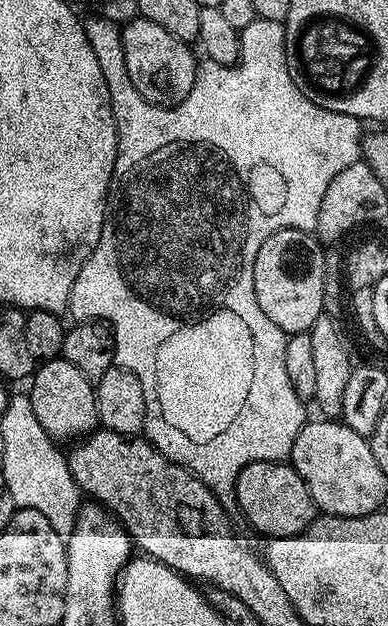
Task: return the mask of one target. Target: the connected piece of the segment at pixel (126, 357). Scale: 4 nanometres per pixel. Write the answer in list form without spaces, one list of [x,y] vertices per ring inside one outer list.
[[[258,18],[251,22],[251,26],[240,29],[241,55],[236,64],[216,64],[214,60],[202,59],[198,63],[192,85],[184,93],[180,101],[182,104],[178,108],[156,108],[153,100],[145,100],[139,90],[135,90],[127,74],[127,62],[123,58],[121,45],[121,28],[118,25],[113,25],[109,20],[86,19],[84,26],[91,42],[91,50],[95,50],[95,58],[99,58],[99,70],[103,70],[103,78],[111,94],[111,106],[117,123],[117,157],[109,183],[105,225],[99,234],[95,250],[87,258],[83,270],[79,270],[79,278],[75,278],[67,312],[74,316],[74,321],[104,322],[111,329],[116,367],[131,370],[131,374],[135,374],[139,382],[143,382],[143,398],[147,402],[144,435],[149,443],[158,448],[168,460],[181,464],[188,472],[195,474],[195,478],[207,485],[222,504],[233,506],[237,503],[235,489],[242,468],[251,462],[264,460],[288,461],[295,446],[295,438],[307,422],[306,401],[295,394],[295,386],[291,386],[291,378],[287,378],[287,333],[279,330],[279,326],[275,326],[275,322],[271,322],[271,318],[267,318],[267,314],[259,310],[259,302],[255,302],[255,254],[259,254],[259,246],[263,246],[263,242],[279,230],[316,229],[319,210],[323,206],[323,194],[327,194],[331,178],[335,178],[339,170],[347,170],[347,166],[362,159],[363,124],[342,112],[317,108],[301,93],[299,86],[295,86],[285,61],[285,30],[276,20]]]

